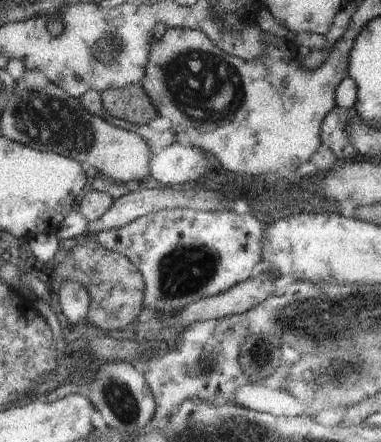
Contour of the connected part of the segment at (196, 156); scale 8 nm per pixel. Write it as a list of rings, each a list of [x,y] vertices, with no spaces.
[[[175,143],[153,154],[148,167],[148,183],[191,186],[195,179],[205,175],[208,163],[201,149]]]

